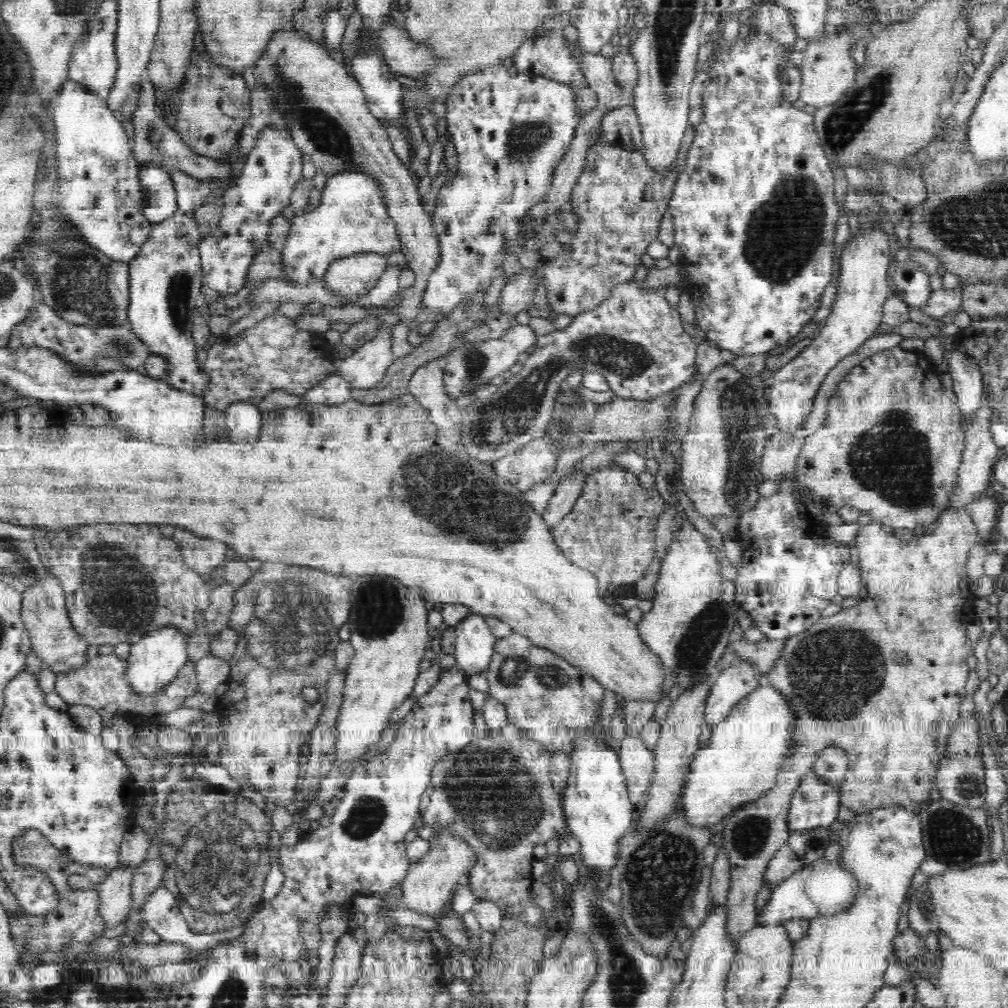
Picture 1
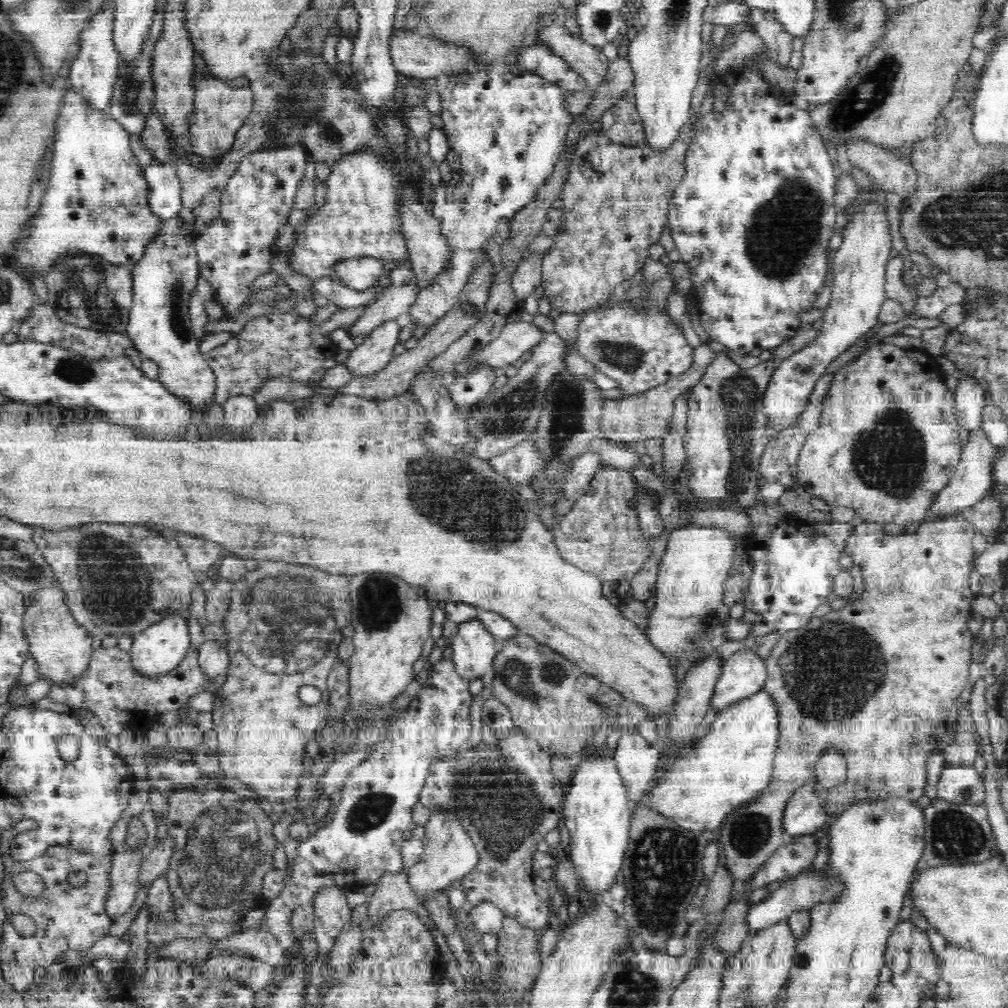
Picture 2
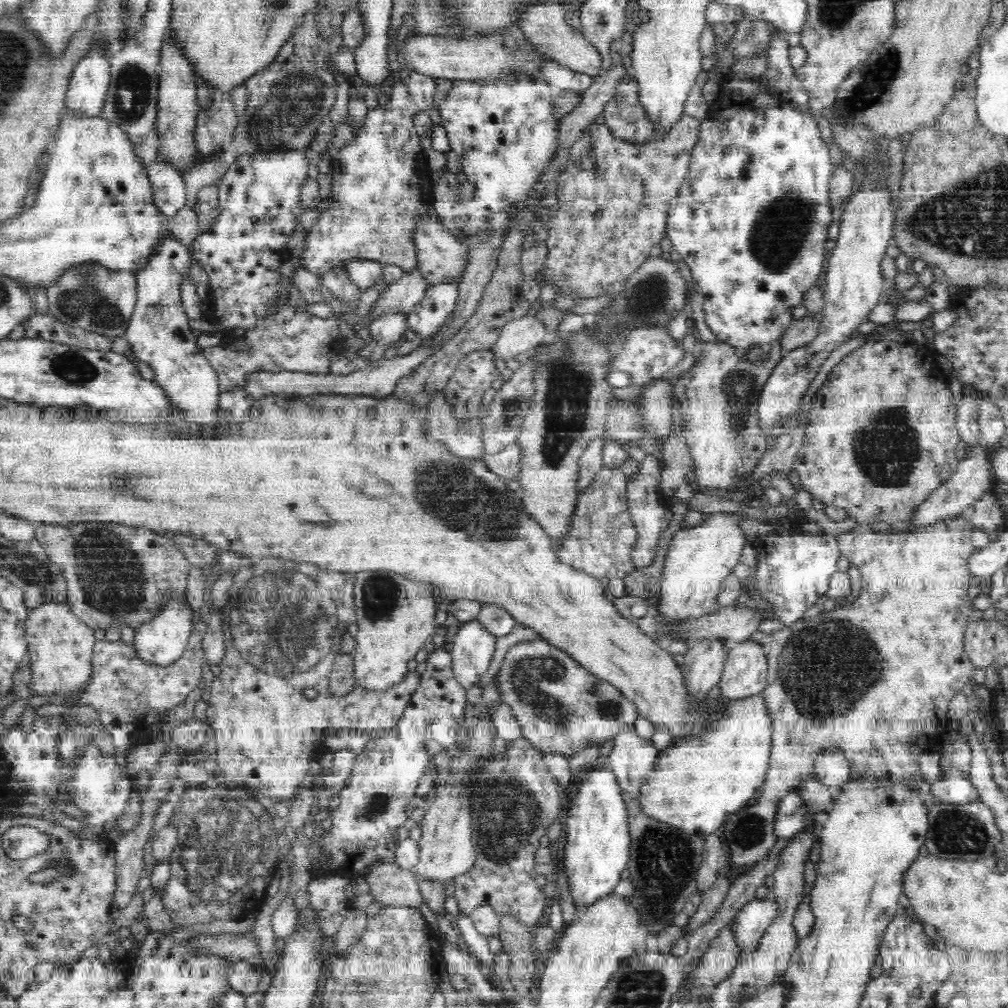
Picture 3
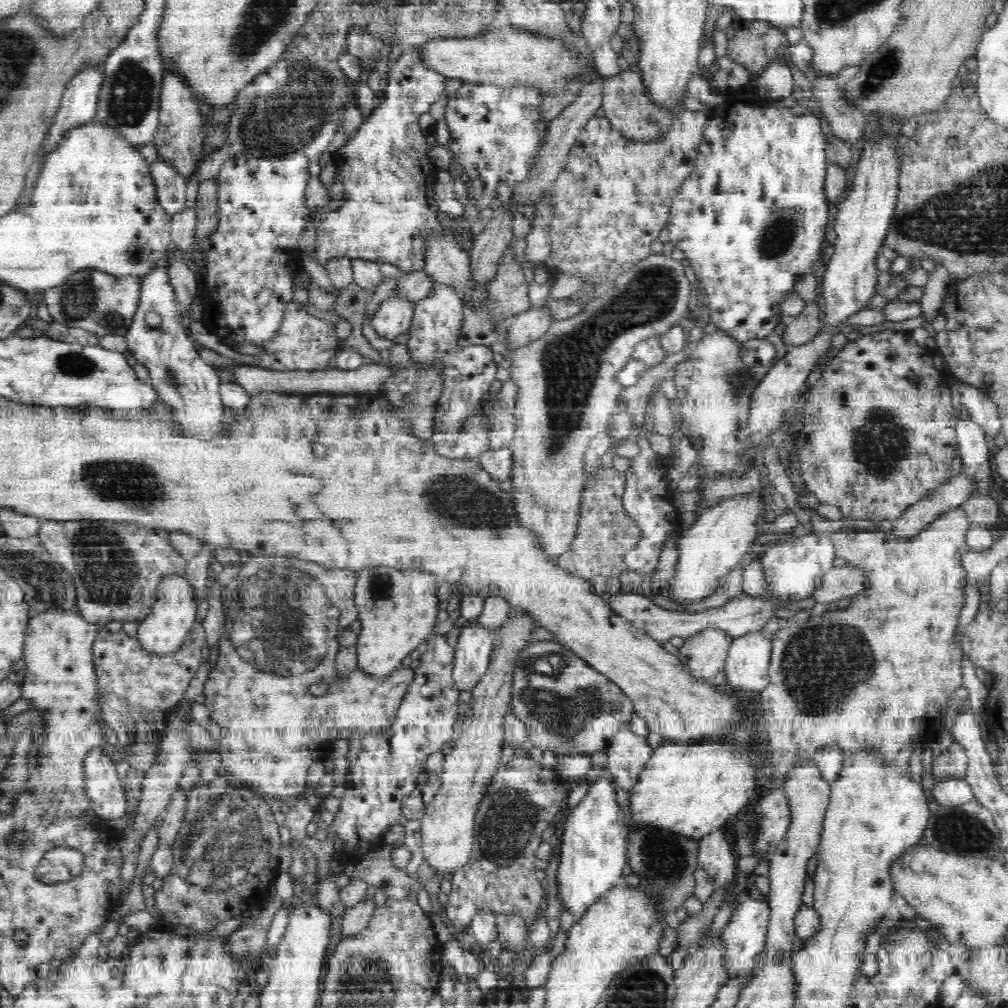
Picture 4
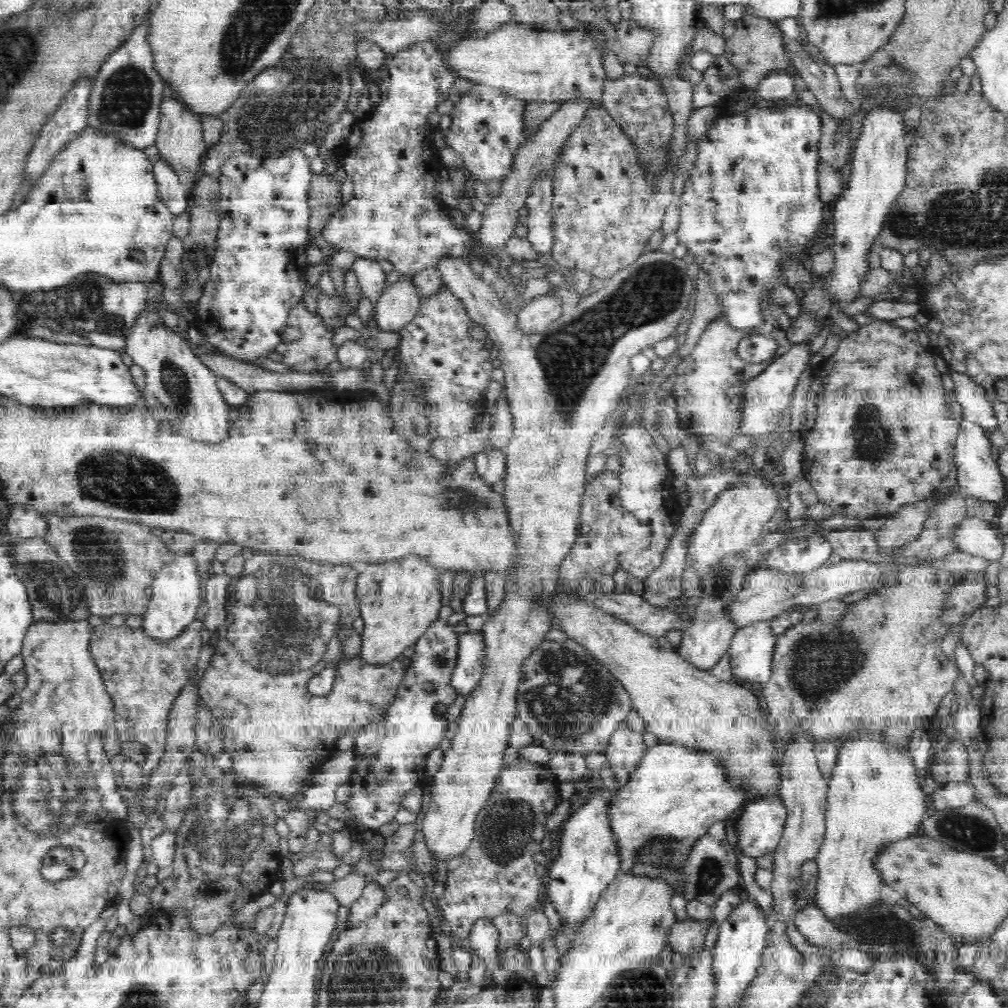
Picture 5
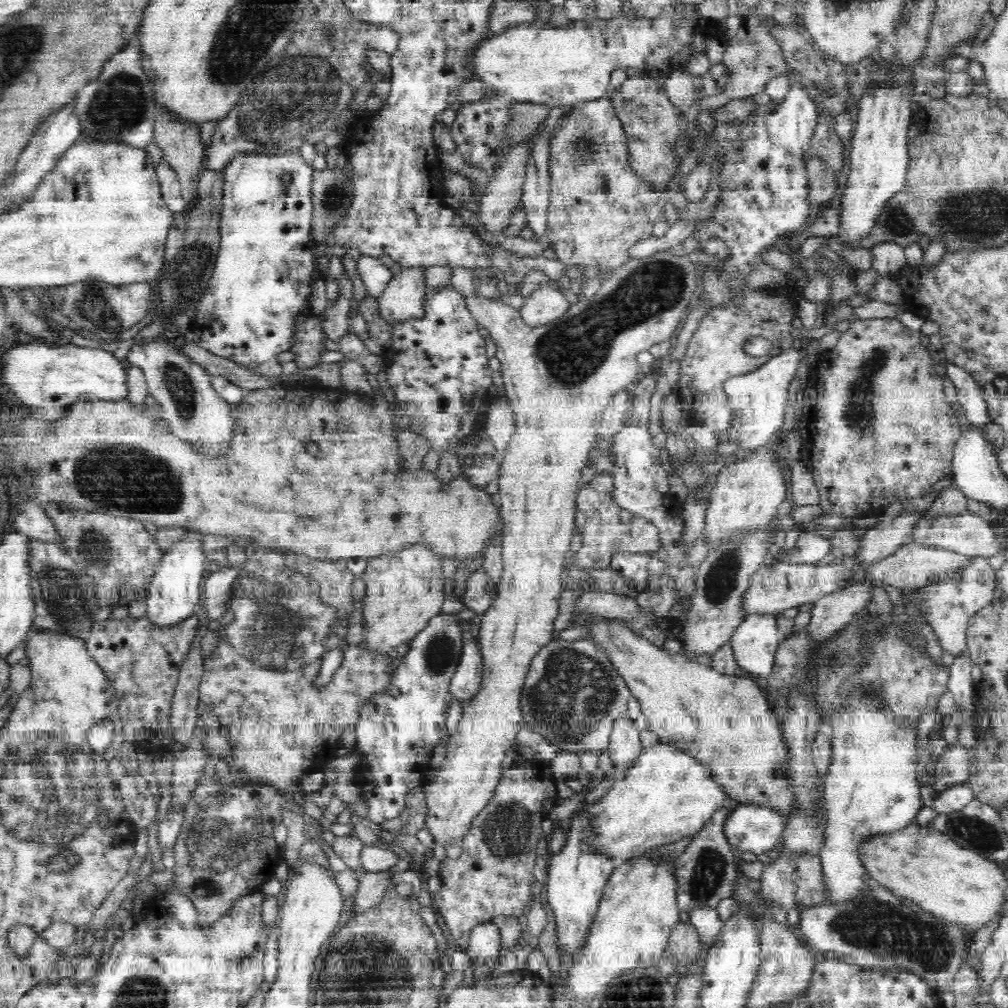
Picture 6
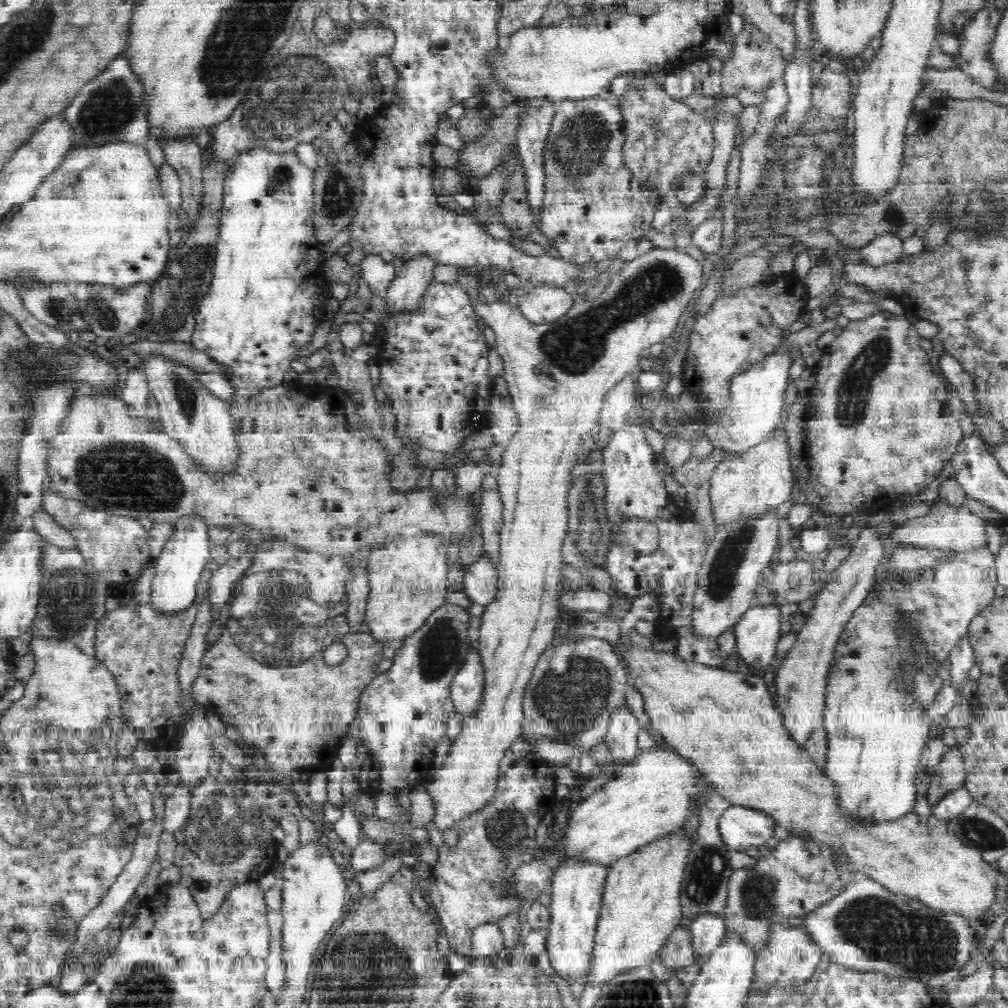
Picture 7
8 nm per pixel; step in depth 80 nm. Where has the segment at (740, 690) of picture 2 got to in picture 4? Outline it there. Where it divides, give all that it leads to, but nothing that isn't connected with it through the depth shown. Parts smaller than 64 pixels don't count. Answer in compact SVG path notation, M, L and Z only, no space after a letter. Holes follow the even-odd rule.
M761 630L734 638L723 668L728 688L741 689L742 692L756 692L758 695L769 683L769 664L771 659L771 641L764 639Z

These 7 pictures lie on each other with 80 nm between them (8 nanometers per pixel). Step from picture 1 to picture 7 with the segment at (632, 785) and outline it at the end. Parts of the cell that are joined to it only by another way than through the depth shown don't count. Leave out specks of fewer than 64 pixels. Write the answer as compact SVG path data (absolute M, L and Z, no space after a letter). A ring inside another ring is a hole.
M624 702L620 706L620 710L610 716L608 732L604 736L610 761L618 765L628 764L640 754L637 741L640 729L639 720L631 713Z

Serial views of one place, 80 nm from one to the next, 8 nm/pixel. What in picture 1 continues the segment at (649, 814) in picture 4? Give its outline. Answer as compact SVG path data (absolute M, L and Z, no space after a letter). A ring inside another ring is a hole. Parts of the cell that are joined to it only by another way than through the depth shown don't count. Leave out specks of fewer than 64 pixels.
M761 684L730 710L730 714L712 726L710 742L694 752L686 784L682 786L682 818L692 827L723 822L726 814L762 798L774 788L784 757L790 748L794 711L774 687Z

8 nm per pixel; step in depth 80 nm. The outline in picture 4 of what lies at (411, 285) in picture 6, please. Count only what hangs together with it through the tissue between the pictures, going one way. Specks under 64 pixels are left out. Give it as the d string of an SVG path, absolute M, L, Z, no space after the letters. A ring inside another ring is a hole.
M395 292L394 296L382 301L373 314L372 328L378 336L386 340L394 340L410 328L416 301L409 300L402 293Z

